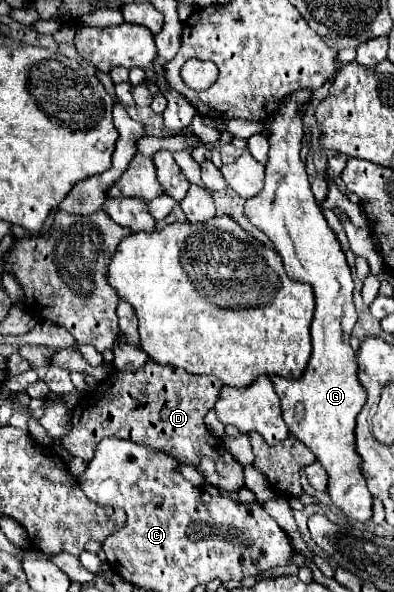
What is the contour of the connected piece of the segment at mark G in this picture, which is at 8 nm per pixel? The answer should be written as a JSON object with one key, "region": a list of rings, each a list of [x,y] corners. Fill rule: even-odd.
{"region":[[[294,92],[284,100],[284,104],[278,108],[278,114],[268,122],[272,136],[270,136],[270,152],[268,152],[268,164],[266,164],[266,184],[264,190],[246,200],[244,204],[244,214],[250,220],[252,226],[262,230],[274,244],[276,252],[280,254],[286,274],[296,280],[296,282],[308,282],[312,284],[314,296],[316,296],[316,312],[314,312],[314,322],[312,322],[312,356],[310,362],[304,370],[304,374],[296,380],[288,378],[276,378],[272,376],[272,384],[282,400],[282,410],[284,410],[284,422],[290,428],[290,434],[296,436],[300,442],[304,442],[316,460],[324,464],[328,472],[328,494],[332,502],[350,518],[358,522],[366,522],[372,518],[372,494],[368,492],[368,486],[364,484],[364,476],[360,472],[360,456],[356,456],[354,450],[354,424],[360,408],[364,406],[364,390],[360,388],[360,382],[356,380],[356,352],[350,348],[350,332],[356,324],[356,308],[352,302],[352,290],[354,282],[350,276],[350,268],[346,262],[346,256],[340,248],[338,238],[326,224],[322,210],[318,202],[314,200],[314,194],[310,190],[310,182],[306,176],[304,162],[300,160],[300,148],[302,148],[302,136],[304,136],[304,124],[300,118],[300,104],[310,100],[312,92]]]}

